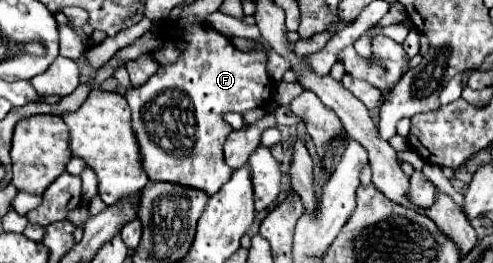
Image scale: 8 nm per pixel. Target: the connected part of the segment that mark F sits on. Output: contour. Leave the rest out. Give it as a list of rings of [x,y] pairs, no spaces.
[[[206,21],[186,25],[178,39],[186,41],[186,47],[182,49],[180,57],[170,65],[158,67],[158,71],[147,83],[127,90],[124,96],[132,109],[132,127],[140,143],[142,165],[150,181],[176,183],[204,191],[206,195],[214,195],[232,177],[230,167],[222,163],[222,143],[226,141],[226,135],[230,135],[232,129],[218,129],[218,115],[226,111],[244,113],[256,107],[264,107],[268,97],[272,99],[270,77],[266,77],[266,53],[244,53],[236,49],[228,37],[220,35]]]

